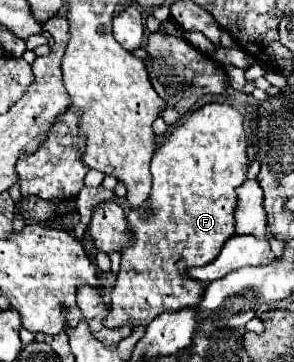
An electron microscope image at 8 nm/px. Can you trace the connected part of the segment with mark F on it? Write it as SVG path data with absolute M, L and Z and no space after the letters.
M208 104L196 110L182 126L174 128L166 142L156 150L150 164L154 184L148 204L152 212L144 218L134 210L128 212L134 244L122 250L120 274L110 294L110 314L104 318L106 328L130 324L134 330L136 326L148 326L150 320L162 312L178 312L178 308L186 308L186 304L192 308L198 304L198 296L202 296L202 288L206 288L206 284L198 284L198 280L186 276L186 268L202 266L214 260L214 256L218 256L222 250L222 244L236 234L234 208L238 206L238 198L234 190L246 180L250 164L246 156L246 132L242 124L244 116L230 104Z

